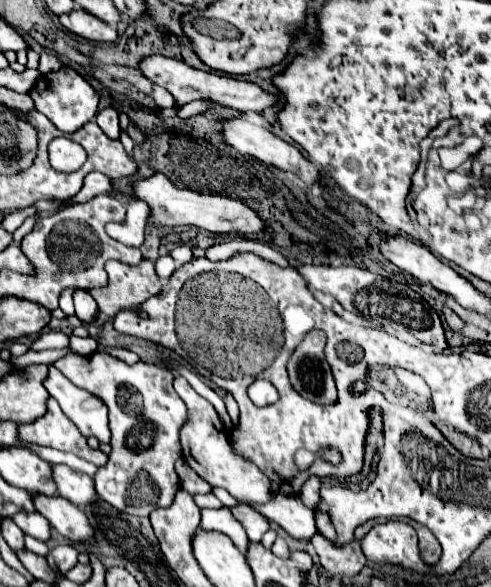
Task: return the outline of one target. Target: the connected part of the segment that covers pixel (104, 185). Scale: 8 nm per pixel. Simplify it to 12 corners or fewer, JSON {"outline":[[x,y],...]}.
{"outline":[[88,173],[84,187],[68,203],[86,203],[112,191],[102,173]]}

